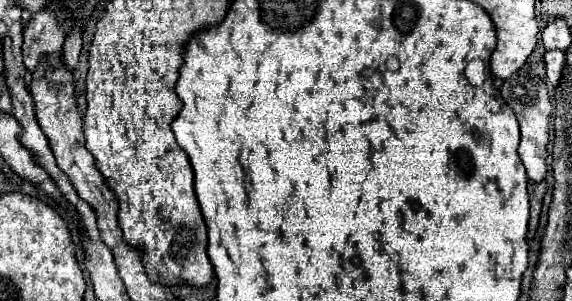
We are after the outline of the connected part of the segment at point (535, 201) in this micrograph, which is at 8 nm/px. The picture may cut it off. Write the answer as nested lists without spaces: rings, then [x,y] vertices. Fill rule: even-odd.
[[[546,181],[540,183],[532,183],[528,185],[528,193],[530,193],[530,237],[534,237],[536,227],[538,227],[538,217],[540,217],[540,209],[542,209],[542,197],[546,193]]]

